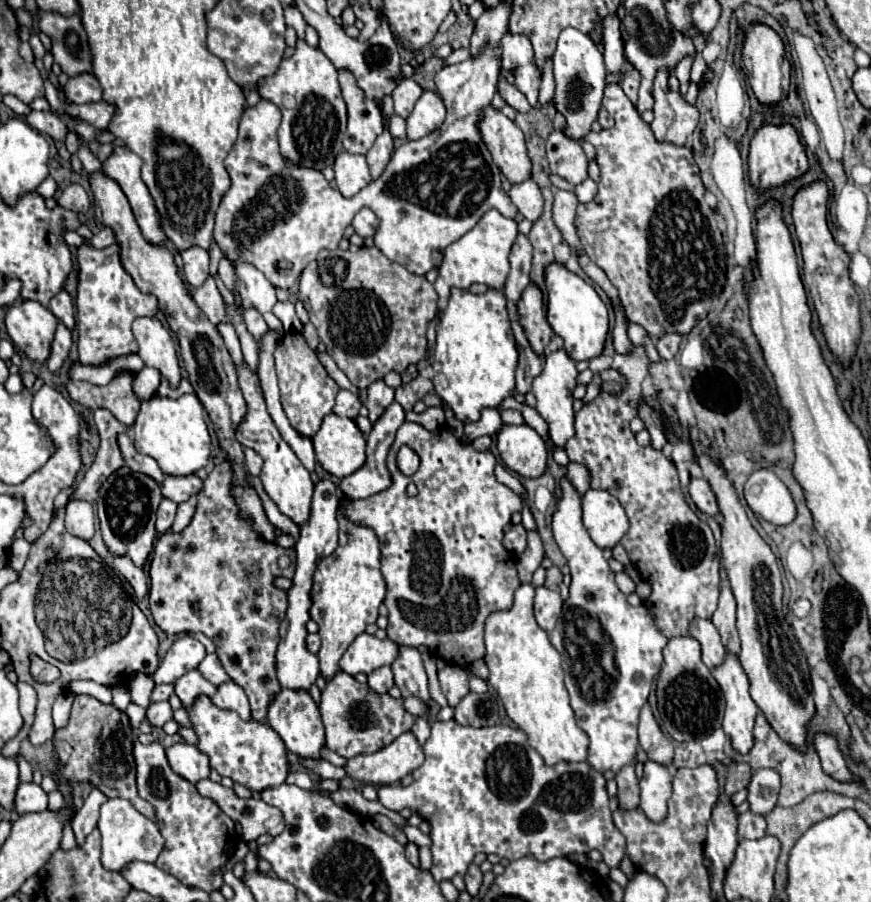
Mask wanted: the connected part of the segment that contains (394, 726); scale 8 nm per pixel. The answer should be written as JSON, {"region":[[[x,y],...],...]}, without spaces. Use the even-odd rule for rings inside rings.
{"region":[[[338,672],[326,682],[320,698],[320,714],[326,726],[326,746],[344,758],[382,750],[400,734],[408,732],[416,720],[410,712],[404,710],[402,698],[376,694],[368,688],[368,684],[360,684],[354,676],[346,672]]]}

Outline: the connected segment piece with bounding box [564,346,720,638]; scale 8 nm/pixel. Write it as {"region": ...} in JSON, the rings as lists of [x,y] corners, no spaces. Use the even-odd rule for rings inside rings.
{"region":[[[636,348],[630,356],[614,356],[612,370],[616,370],[624,380],[626,386],[618,392],[600,392],[590,404],[586,404],[580,412],[576,412],[576,436],[570,444],[564,446],[568,458],[572,462],[584,464],[590,470],[590,488],[606,490],[616,496],[630,518],[630,530],[622,538],[622,546],[626,548],[630,562],[638,568],[642,578],[652,586],[652,594],[646,606],[652,610],[658,628],[664,632],[666,638],[686,636],[688,624],[694,616],[698,618],[712,618],[714,608],[718,604],[720,594],[720,558],[718,548],[712,536],[712,530],[706,522],[702,522],[696,512],[686,504],[684,494],[680,490],[678,472],[672,460],[668,460],[662,452],[654,450],[652,446],[638,446],[634,432],[630,430],[630,420],[638,414],[638,402],[643,395],[655,395],[653,379],[649,374],[650,360],[644,348]]]}

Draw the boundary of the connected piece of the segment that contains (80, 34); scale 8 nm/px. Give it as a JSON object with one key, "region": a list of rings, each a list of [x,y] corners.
{"region":[[[38,12],[40,20],[40,30],[52,38],[52,54],[54,54],[54,60],[60,64],[62,72],[68,76],[68,78],[74,78],[74,76],[80,76],[80,74],[92,74],[92,52],[90,52],[90,46],[88,46],[88,36],[86,36],[86,30],[82,26],[82,20],[80,16],[60,16],[60,14],[54,14],[54,12]]]}

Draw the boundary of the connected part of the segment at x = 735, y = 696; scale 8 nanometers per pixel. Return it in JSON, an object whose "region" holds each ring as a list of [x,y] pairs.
{"region":[[[726,652],[724,662],[712,668],[712,676],[718,680],[726,700],[722,728],[732,738],[732,746],[740,754],[746,754],[754,746],[752,728],[758,712],[758,706],[748,694],[748,676],[740,666],[738,656],[732,652]]]}

